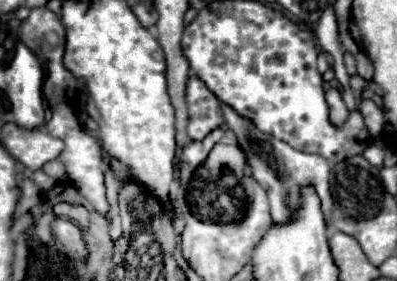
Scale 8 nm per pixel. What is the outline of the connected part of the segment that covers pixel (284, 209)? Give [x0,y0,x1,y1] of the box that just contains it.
[223,106,333,226]

